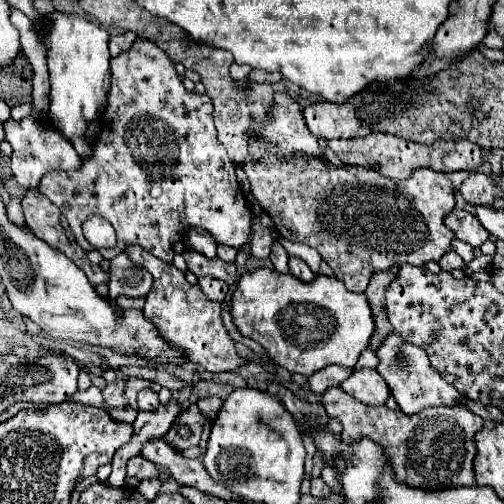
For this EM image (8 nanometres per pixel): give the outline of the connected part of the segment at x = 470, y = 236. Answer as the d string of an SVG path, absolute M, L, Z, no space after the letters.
M454 209L448 217L446 217L446 225L456 233L456 239L462 239L466 243L470 243L474 249L480 249L484 241L490 239L490 233L480 225L480 221L468 213L468 211L460 211Z

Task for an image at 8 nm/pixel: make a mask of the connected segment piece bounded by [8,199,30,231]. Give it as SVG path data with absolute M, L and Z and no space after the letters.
M12 199L12 201L10 201L10 205L8 205L8 219L10 219L16 227L20 227L20 229L24 229L24 231L30 231L30 227L24 223L24 215L22 215L20 201L18 201L18 199Z

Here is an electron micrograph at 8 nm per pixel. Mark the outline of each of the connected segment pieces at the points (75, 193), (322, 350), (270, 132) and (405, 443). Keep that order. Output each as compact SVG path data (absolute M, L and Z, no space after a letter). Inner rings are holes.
M136 39L126 53L120 53L110 61L112 87L108 93L108 107L102 115L102 131L94 141L94 153L84 159L78 171L52 171L40 181L40 193L44 193L68 219L70 229L76 235L78 245L84 251L94 251L82 233L82 223L98 215L106 219L118 235L118 243L112 249L96 249L102 257L112 259L128 245L140 245L158 259L172 261L172 243L188 227L202 227L212 233L216 243L224 243L240 249L250 237L250 207L236 181L234 163L216 137L212 121L212 103L208 95L188 93L174 71L174 63L150 41ZM128 143L146 143L146 161L138 161L132 155Z
M266 267L248 271L238 279L232 295L232 319L244 337L258 341L268 351L272 363L286 367L290 373L302 373L308 377L328 365L352 367L360 353L368 349L370 337L376 329L366 295L348 291L334 275L328 277L320 273L312 283L300 283L292 273L278 273Z
M276 93L274 107L270 111L272 123L260 131L260 139L250 143L252 157L262 157L264 153L276 153L282 157L294 151L304 151L308 155L322 155L318 149L318 139L308 133L302 117L302 109L288 93Z
M332 387L324 393L322 397L322 405L326 407L330 417L340 419L344 431L342 431L342 439L344 443L356 443L360 439L370 439L376 441L376 445L382 447L386 461L394 473L394 479L398 483L406 483L408 487L420 487L420 489L428 489L428 491L440 491L440 489L452 489L452 487L474 487L474 455L476 455L476 443L474 443L474 435L476 431L480 431L480 427L484 425L484 419L480 419L478 415L474 415L472 411L454 405L454 407L428 407L416 415L406 415L400 409L392 411L386 405L382 407L368 407L364 403L360 403L358 399L352 399L344 389L340 387Z

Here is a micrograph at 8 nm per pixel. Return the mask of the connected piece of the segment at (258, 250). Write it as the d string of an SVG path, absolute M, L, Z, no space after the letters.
M260 225L254 227L254 237L252 237L252 243L250 243L250 249L252 249L252 257L256 259L266 259L270 255L270 247L274 243L274 237L270 235L270 229L264 229Z

